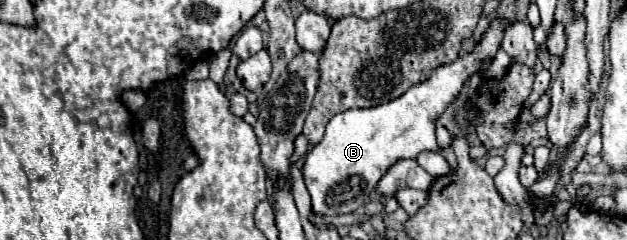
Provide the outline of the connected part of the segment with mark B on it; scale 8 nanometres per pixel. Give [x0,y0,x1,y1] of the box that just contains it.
[304,16,510,216]

